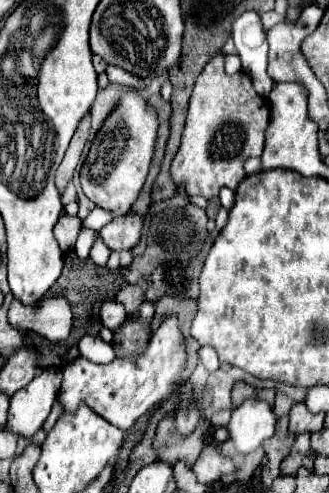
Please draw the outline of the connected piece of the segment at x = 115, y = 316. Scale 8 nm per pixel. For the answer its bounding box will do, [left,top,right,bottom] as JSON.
[101,298,125,330]

